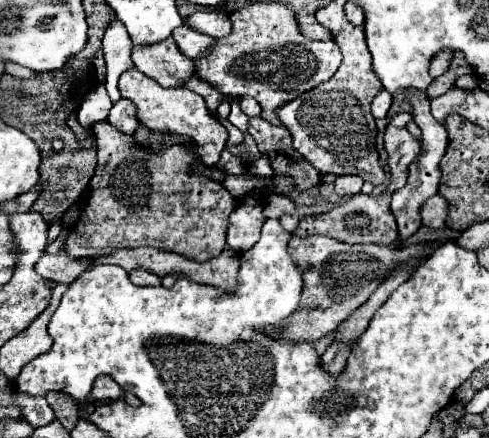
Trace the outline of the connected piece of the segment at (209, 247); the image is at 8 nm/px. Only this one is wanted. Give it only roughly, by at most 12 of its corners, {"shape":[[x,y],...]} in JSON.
{"shape":[[93,123],[97,169],[69,239],[87,259],[157,247],[205,261],[233,195],[187,145]]}

